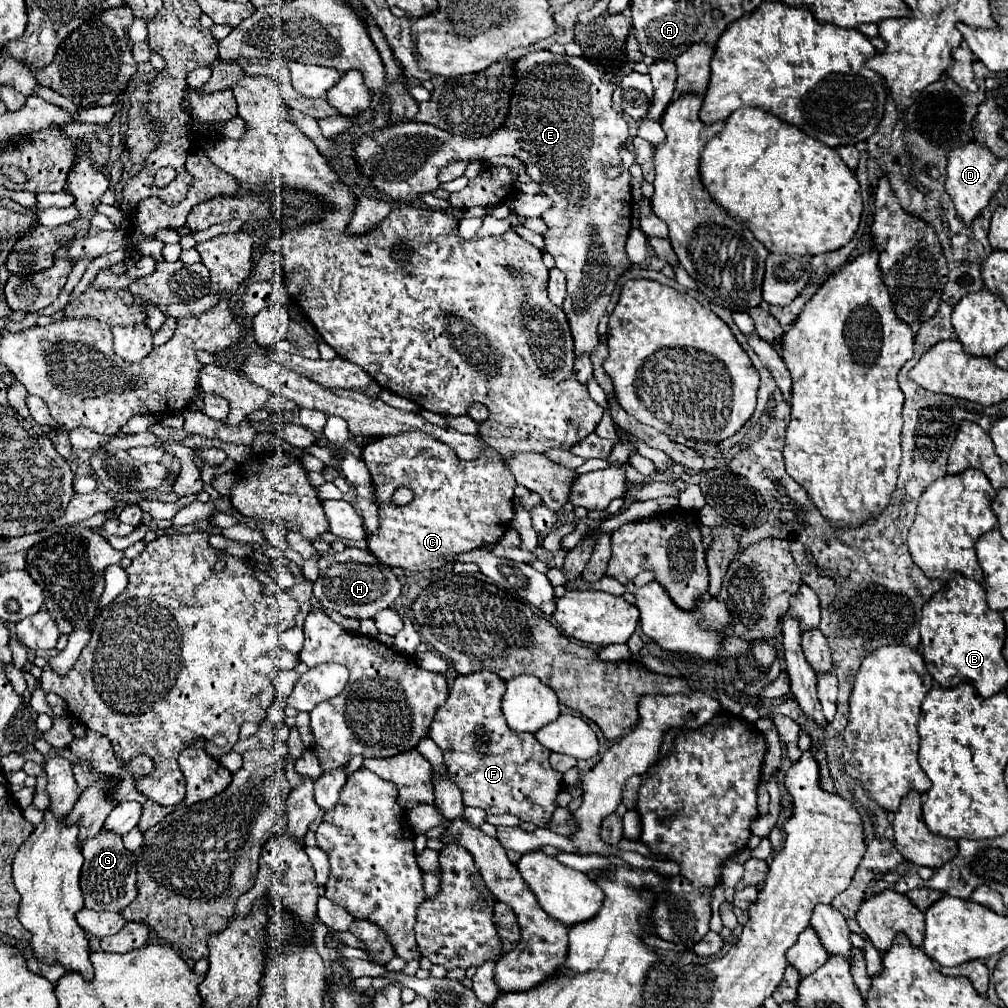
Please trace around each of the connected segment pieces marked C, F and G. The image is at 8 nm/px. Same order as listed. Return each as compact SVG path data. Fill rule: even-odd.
M418 431L396 433L390 437L378 437L362 447L362 461L370 471L374 491L378 497L378 531L368 537L370 551L388 567L402 567L408 571L440 569L454 563L458 555L478 549L482 545L494 545L510 525L514 515L514 487L516 479L506 469L501 455L482 441L485 451L472 461L458 461L454 450L448 445ZM398 487L408 487L414 491L412 503L406 507L394 507L390 501Z
M490 671L460 675L430 727L430 739L442 749L448 777L462 791L464 805L480 807L490 815L510 813L536 827L548 827L564 779L548 763L550 751L530 733L514 733L500 711L506 683Z
M100 831L94 839L82 845L84 867L80 875L80 889L84 893L84 907L92 911L116 911L126 909L136 897L136 861L124 847L122 839L114 833Z

